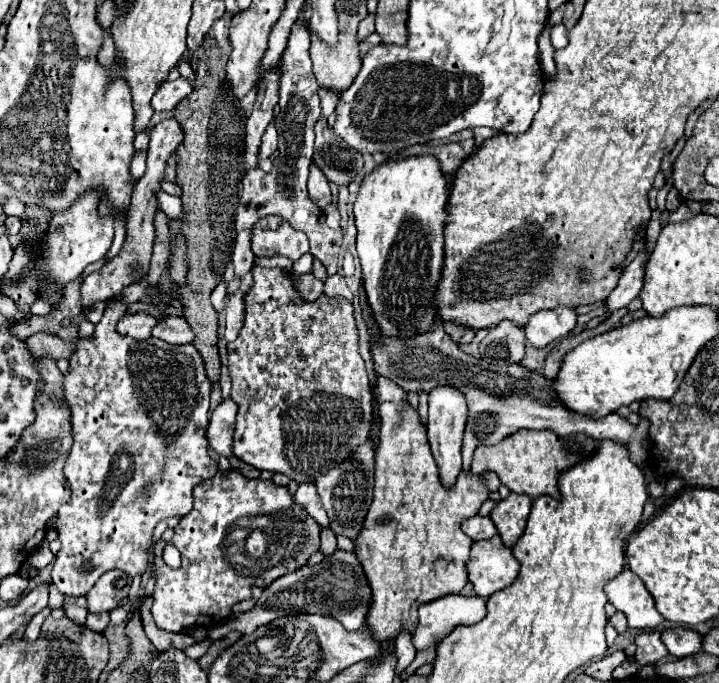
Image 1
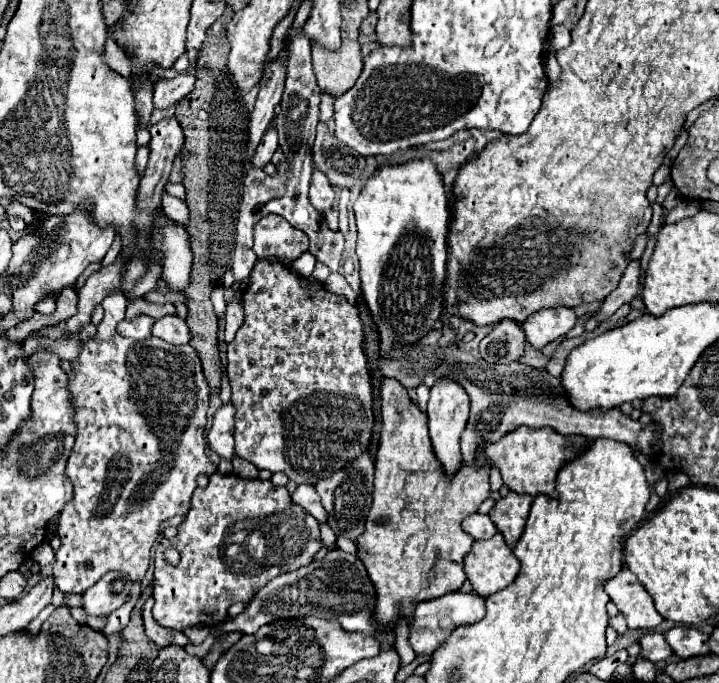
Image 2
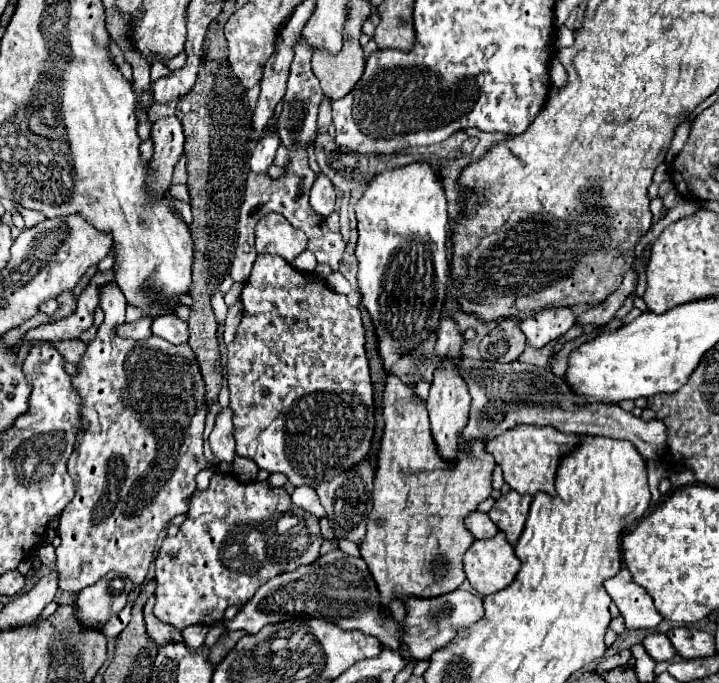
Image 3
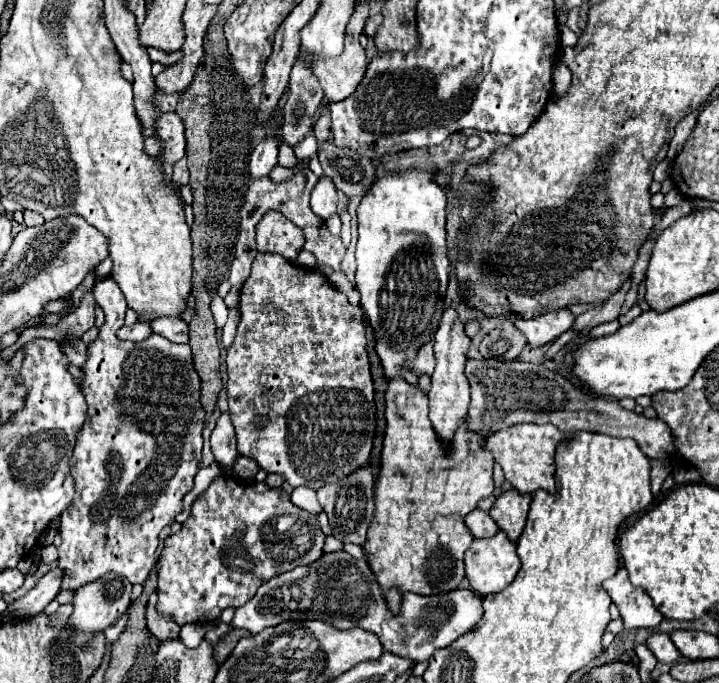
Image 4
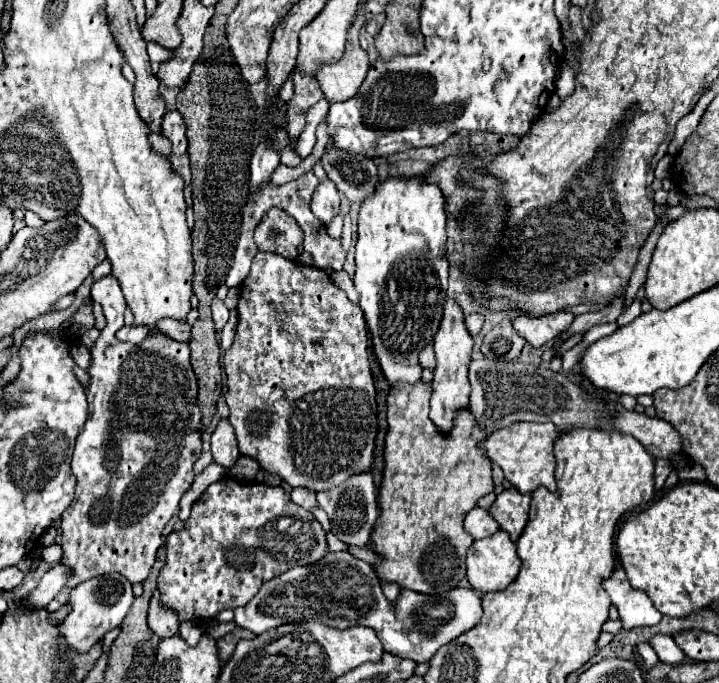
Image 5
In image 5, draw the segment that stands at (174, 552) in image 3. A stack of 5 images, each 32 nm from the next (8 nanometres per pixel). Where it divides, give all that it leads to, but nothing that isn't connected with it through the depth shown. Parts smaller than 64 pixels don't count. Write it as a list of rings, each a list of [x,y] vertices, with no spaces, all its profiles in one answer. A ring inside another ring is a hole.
[[[222,478],[208,486],[208,490],[194,502],[192,514],[182,532],[168,534],[166,564],[158,576],[160,600],[178,612],[180,620],[210,620],[220,610],[248,604],[264,580],[272,580],[294,566],[310,566],[328,552],[326,532],[312,512],[290,500],[282,486],[268,486],[262,482],[240,484],[232,478]]]

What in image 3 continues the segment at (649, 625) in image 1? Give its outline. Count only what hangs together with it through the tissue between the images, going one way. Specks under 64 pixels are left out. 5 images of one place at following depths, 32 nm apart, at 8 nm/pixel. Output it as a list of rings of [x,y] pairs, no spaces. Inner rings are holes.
[[[622,568],[614,578],[604,582],[606,592],[610,594],[612,602],[618,606],[626,628],[656,628],[662,622],[660,612],[654,608],[652,598],[644,588],[632,584],[632,576],[626,568]]]

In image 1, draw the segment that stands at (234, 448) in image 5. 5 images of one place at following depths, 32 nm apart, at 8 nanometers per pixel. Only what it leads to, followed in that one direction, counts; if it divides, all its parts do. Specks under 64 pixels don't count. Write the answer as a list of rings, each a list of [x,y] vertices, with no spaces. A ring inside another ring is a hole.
[[[224,400],[212,414],[208,426],[208,442],[210,448],[230,458],[232,456],[232,434],[234,434],[234,418],[236,418],[236,404],[232,400]]]

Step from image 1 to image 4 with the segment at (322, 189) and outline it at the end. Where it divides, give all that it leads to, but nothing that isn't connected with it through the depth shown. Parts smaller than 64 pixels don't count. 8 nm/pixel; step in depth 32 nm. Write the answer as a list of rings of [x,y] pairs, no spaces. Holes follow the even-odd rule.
[[[328,178],[318,180],[316,188],[312,190],[310,208],[322,220],[328,220],[330,216],[334,216],[338,212],[338,192],[336,192],[332,180],[328,180]]]

